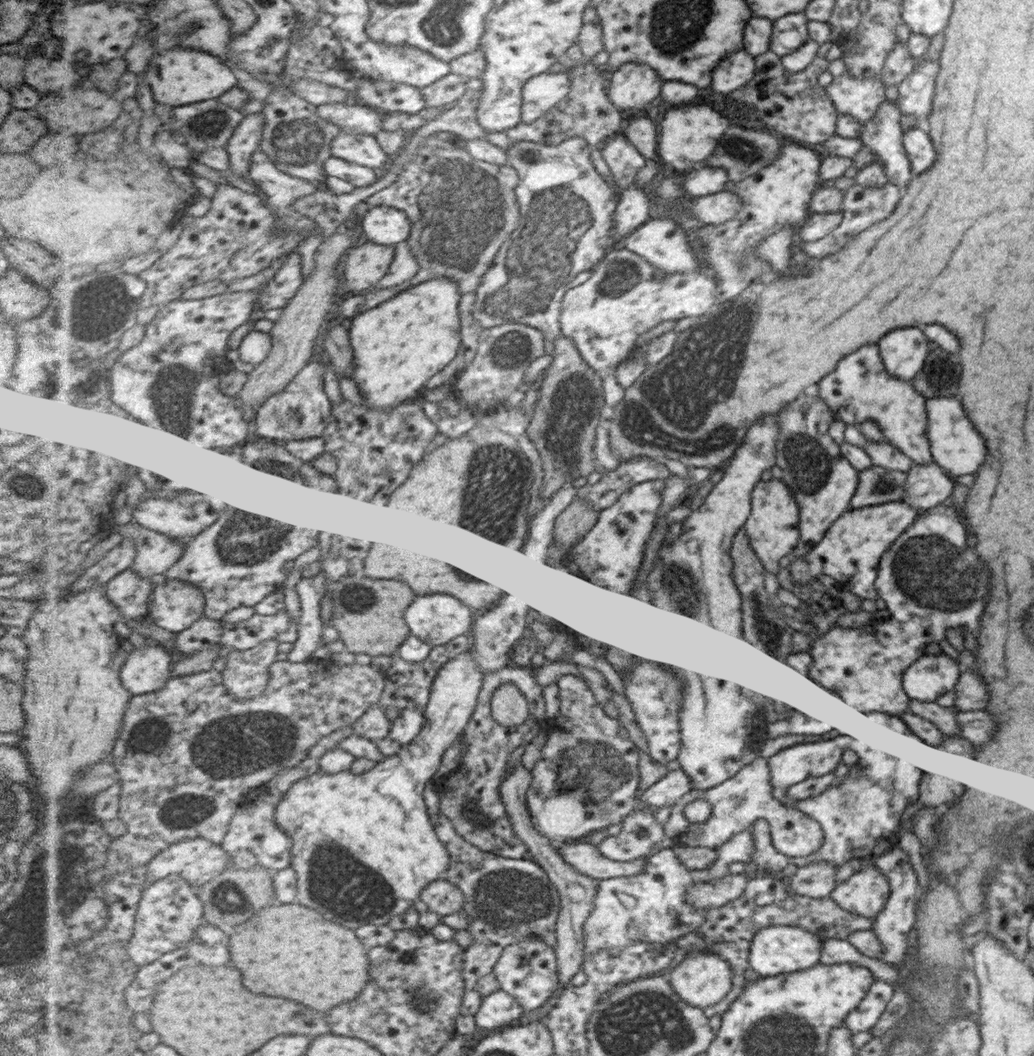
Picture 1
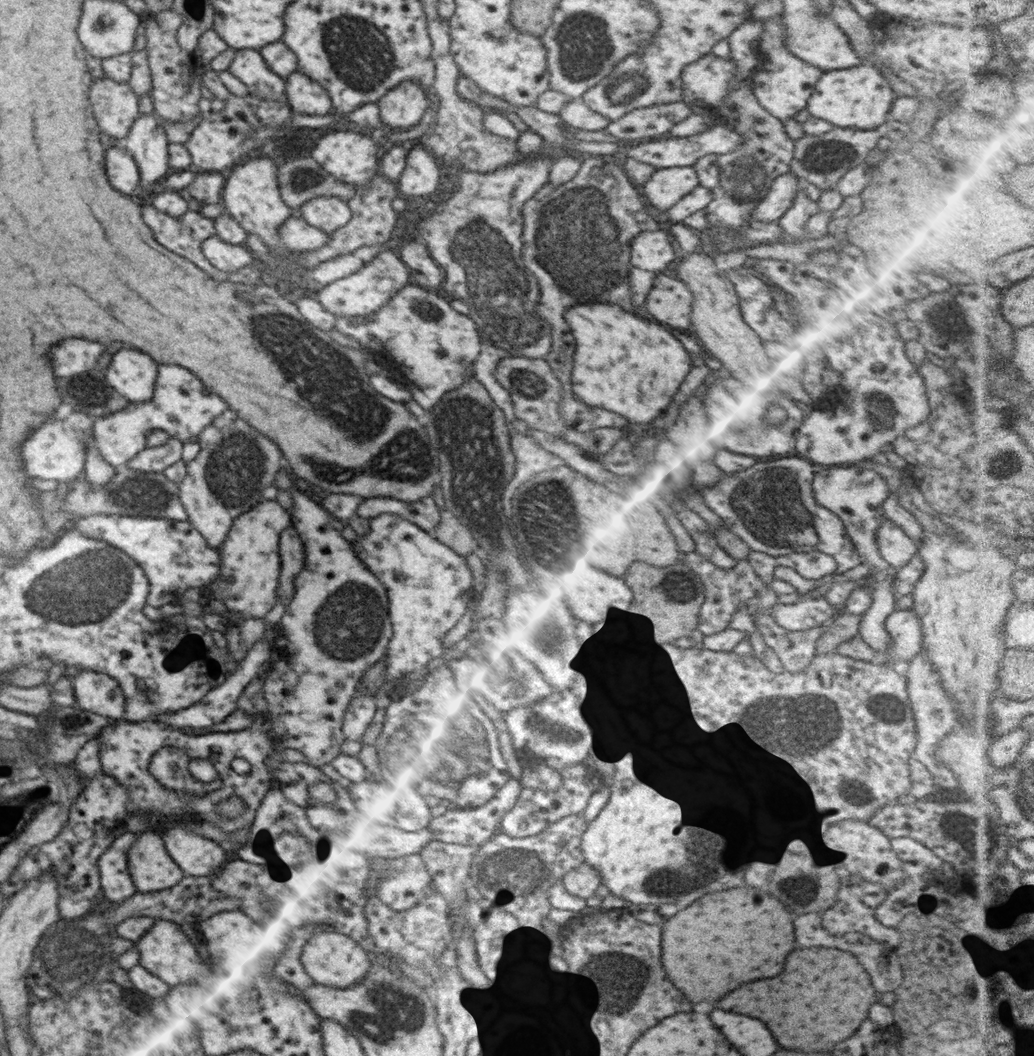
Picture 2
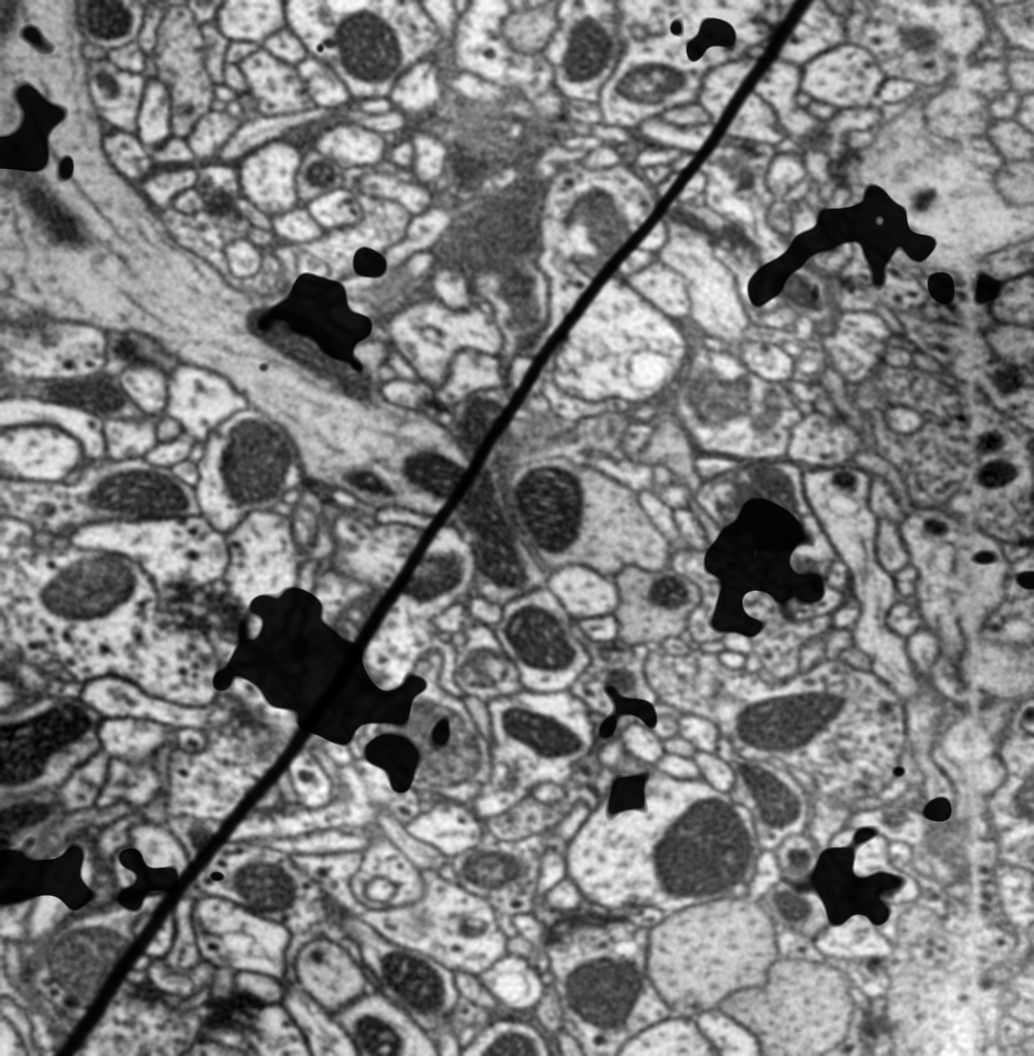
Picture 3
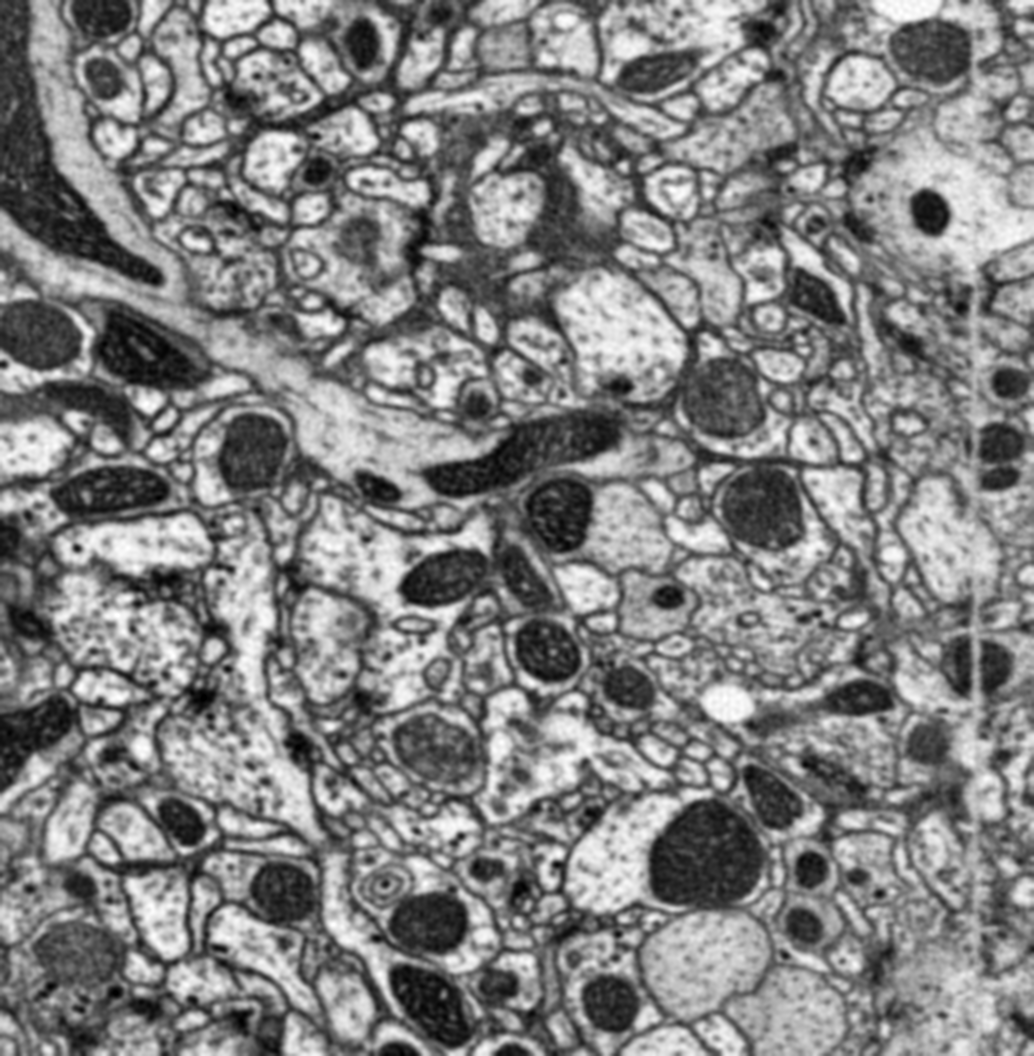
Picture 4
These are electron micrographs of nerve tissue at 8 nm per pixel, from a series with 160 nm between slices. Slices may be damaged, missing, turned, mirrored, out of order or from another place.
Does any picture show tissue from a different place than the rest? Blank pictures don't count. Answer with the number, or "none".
none

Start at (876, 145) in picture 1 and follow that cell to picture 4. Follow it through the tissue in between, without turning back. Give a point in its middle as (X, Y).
(157, 81)

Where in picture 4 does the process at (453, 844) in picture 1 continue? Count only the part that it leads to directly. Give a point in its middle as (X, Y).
(497, 872)

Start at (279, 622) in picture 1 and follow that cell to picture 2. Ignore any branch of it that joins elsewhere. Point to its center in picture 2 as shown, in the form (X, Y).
(810, 612)

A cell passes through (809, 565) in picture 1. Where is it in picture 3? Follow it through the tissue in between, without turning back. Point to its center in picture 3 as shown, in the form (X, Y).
(178, 555)

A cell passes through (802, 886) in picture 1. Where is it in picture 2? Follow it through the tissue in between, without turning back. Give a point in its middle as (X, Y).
(197, 856)

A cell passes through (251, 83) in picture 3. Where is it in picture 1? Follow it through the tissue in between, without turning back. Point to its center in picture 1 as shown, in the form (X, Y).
(791, 32)

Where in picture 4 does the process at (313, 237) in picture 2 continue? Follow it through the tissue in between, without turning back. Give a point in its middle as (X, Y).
(252, 202)

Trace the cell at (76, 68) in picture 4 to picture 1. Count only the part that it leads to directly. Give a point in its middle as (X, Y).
(916, 93)

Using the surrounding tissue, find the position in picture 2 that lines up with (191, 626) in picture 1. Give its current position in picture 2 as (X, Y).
(843, 607)

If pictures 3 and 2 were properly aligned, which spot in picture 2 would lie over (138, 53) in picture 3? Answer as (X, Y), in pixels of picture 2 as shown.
(129, 57)

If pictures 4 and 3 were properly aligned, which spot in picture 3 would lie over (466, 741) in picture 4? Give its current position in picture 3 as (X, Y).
(458, 735)

